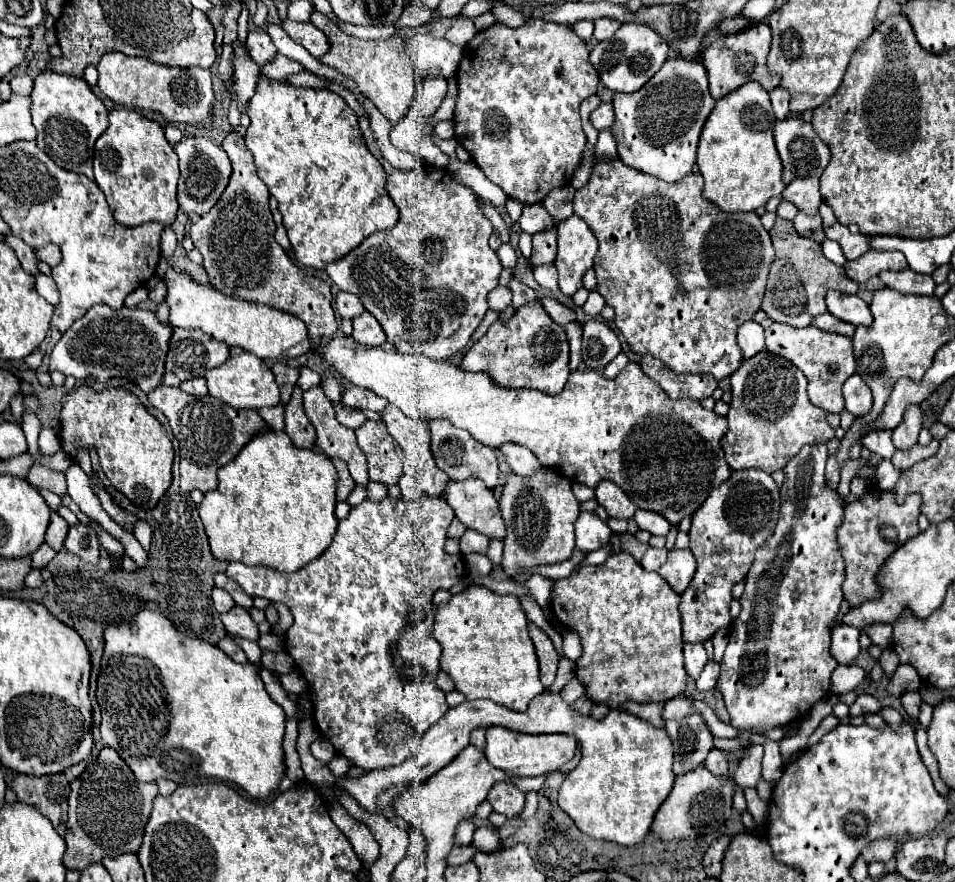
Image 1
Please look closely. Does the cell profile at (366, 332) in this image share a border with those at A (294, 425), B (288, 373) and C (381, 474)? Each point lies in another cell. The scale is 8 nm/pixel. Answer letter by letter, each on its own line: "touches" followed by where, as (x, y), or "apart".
A: apart
B: apart
C: apart

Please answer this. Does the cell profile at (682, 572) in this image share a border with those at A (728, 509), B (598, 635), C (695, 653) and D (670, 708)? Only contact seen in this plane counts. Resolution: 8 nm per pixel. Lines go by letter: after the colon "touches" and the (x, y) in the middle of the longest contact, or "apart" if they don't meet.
A: touches (696, 568)
B: touches (667, 583)
C: apart
D: apart

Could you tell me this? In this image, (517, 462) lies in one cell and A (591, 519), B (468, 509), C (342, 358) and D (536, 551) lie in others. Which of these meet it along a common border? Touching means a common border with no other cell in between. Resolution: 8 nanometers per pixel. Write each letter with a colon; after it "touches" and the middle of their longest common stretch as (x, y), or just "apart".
A: apart
B: apart
C: touches (526, 447)
D: touches (527, 475)

